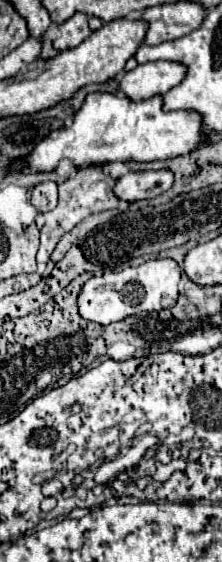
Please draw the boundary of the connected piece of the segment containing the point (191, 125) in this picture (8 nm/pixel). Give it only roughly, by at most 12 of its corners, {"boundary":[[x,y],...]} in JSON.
{"boundary":[[91,93],[25,173],[157,161],[205,143],[197,111],[161,95]]}

